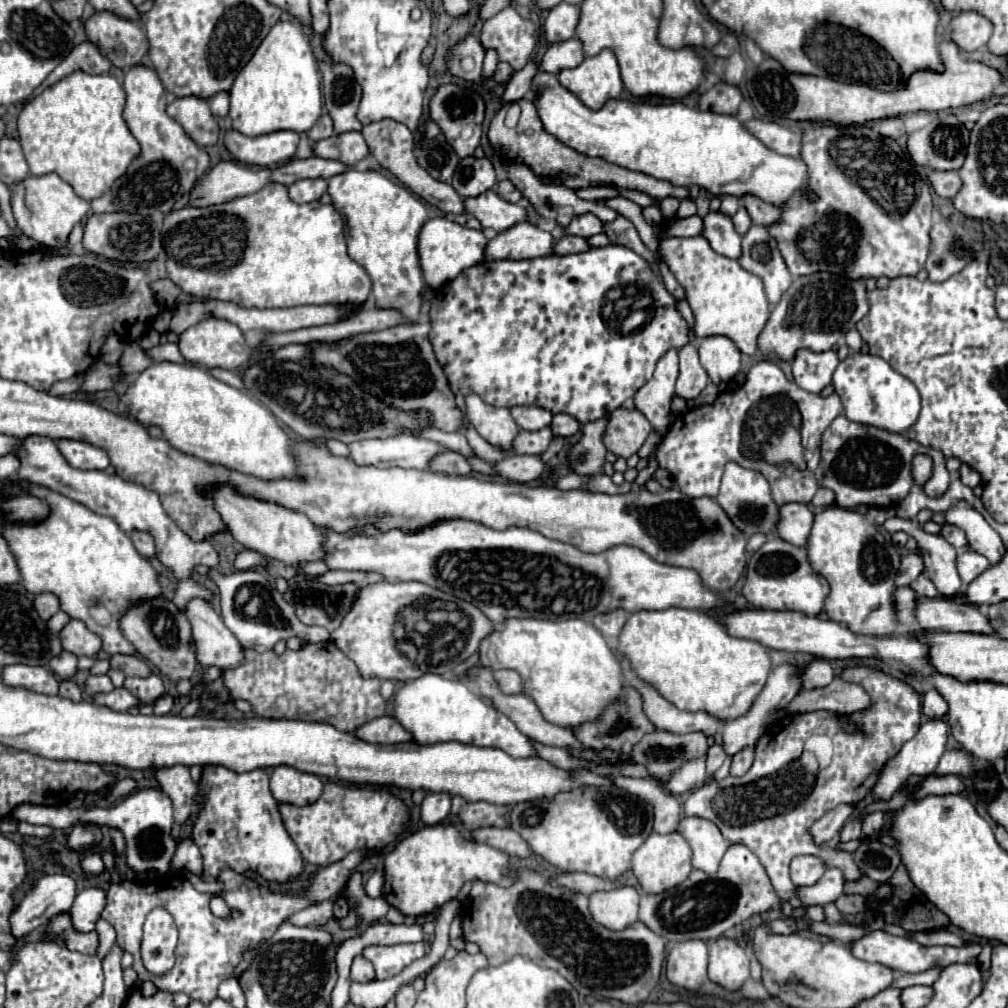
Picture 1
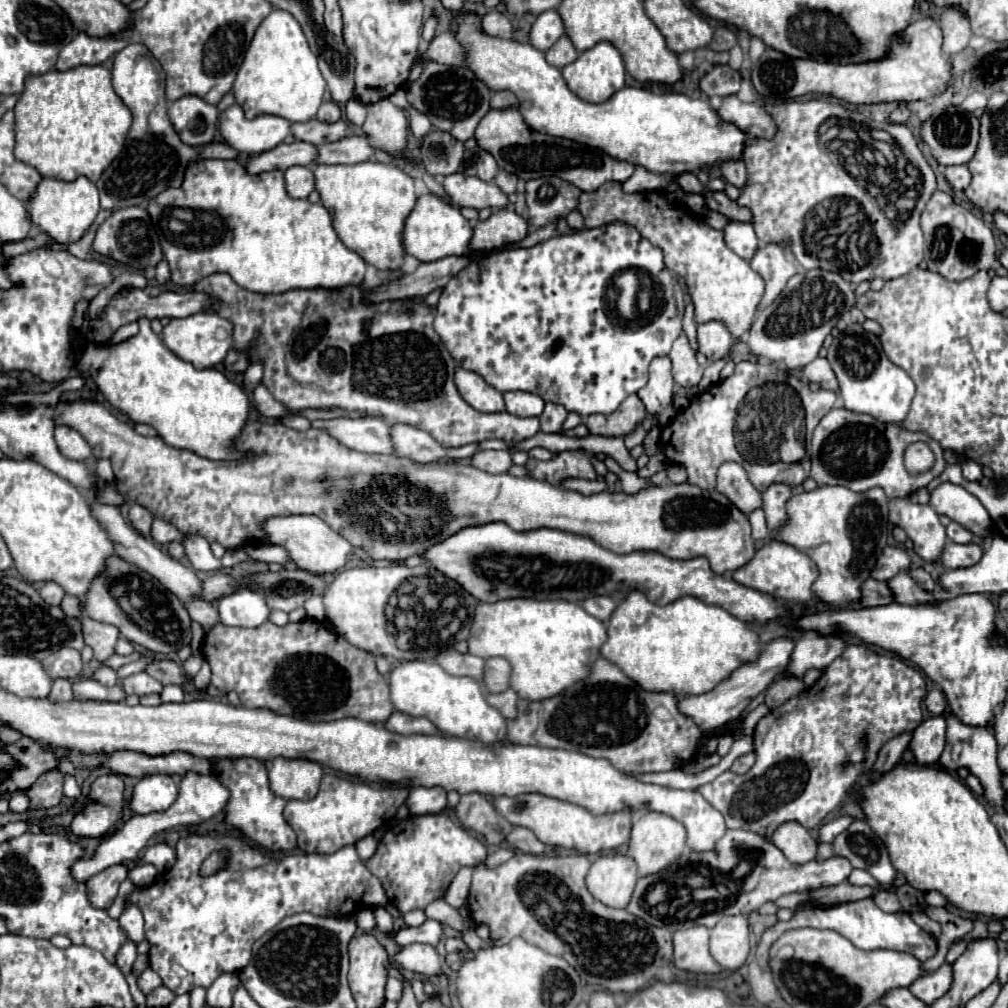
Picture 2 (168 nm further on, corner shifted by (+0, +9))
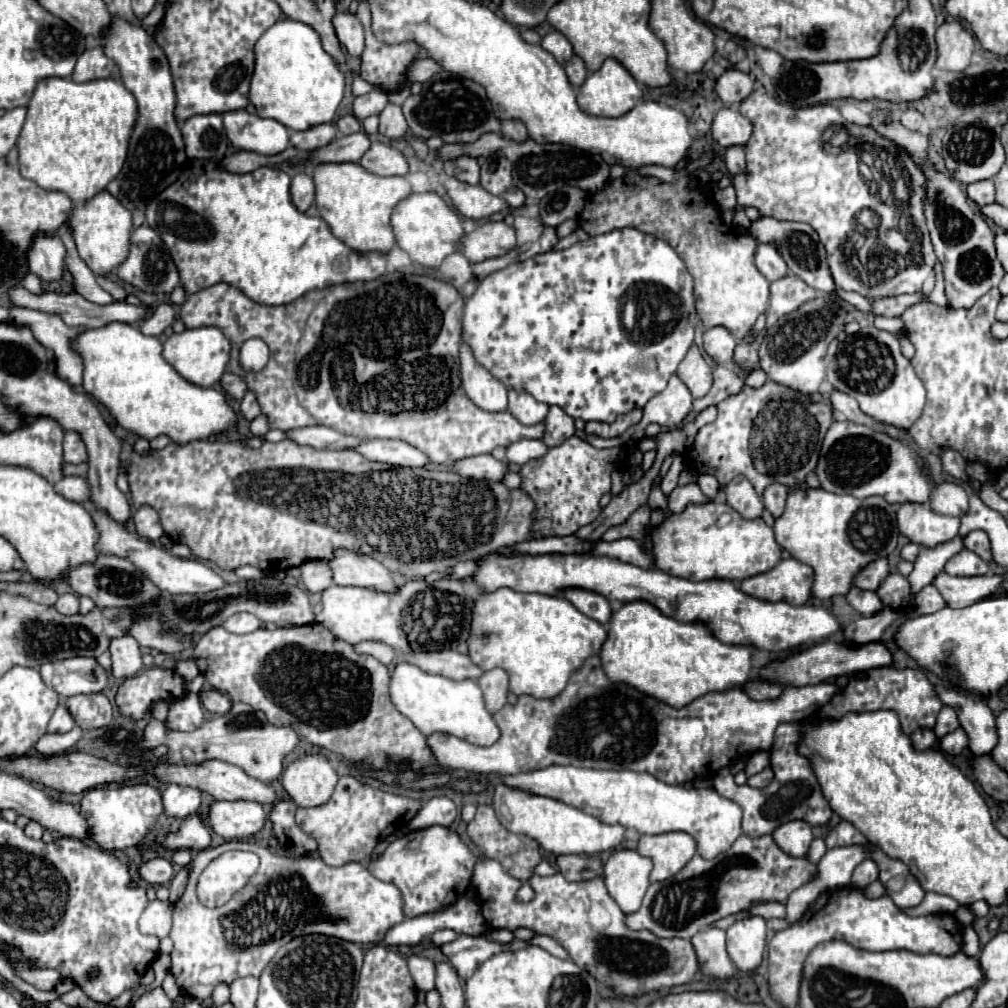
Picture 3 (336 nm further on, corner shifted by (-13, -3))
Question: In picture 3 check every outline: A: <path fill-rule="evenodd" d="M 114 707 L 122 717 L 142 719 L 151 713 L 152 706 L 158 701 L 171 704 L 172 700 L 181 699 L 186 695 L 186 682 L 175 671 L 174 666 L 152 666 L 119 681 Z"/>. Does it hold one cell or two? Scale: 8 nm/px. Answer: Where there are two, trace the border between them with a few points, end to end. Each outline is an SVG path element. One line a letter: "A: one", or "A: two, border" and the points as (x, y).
A: one

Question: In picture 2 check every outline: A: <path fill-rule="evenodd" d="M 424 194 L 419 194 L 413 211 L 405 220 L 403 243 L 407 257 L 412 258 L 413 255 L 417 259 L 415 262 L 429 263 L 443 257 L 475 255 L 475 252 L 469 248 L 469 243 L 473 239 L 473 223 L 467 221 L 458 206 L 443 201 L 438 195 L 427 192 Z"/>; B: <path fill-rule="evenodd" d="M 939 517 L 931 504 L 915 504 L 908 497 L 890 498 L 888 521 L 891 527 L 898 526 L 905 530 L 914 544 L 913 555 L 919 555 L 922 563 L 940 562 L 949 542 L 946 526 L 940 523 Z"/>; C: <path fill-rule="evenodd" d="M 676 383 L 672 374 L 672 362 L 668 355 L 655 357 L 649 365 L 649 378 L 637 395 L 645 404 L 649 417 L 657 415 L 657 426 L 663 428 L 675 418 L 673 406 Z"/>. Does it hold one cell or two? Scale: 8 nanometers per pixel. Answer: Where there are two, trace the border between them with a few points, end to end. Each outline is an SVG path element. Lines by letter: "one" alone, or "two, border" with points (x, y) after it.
A: one
B: one
C: one

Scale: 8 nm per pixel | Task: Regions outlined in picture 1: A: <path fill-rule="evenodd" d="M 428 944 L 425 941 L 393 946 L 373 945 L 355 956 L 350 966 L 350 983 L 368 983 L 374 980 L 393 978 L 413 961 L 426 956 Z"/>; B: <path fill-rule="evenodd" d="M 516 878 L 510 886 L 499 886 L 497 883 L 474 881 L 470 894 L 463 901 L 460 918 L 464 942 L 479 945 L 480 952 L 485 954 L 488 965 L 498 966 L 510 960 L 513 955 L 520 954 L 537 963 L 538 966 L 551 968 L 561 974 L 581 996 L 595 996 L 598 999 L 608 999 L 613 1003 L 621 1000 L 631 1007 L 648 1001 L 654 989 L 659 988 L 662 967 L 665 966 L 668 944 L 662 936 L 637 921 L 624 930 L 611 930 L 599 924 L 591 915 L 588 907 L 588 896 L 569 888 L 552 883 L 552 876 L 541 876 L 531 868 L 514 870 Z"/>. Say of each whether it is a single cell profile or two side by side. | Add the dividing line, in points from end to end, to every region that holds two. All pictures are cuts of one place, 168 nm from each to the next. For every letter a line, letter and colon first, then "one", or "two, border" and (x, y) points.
A: two, border (363, 954), (373, 966), (376, 978)
B: one

